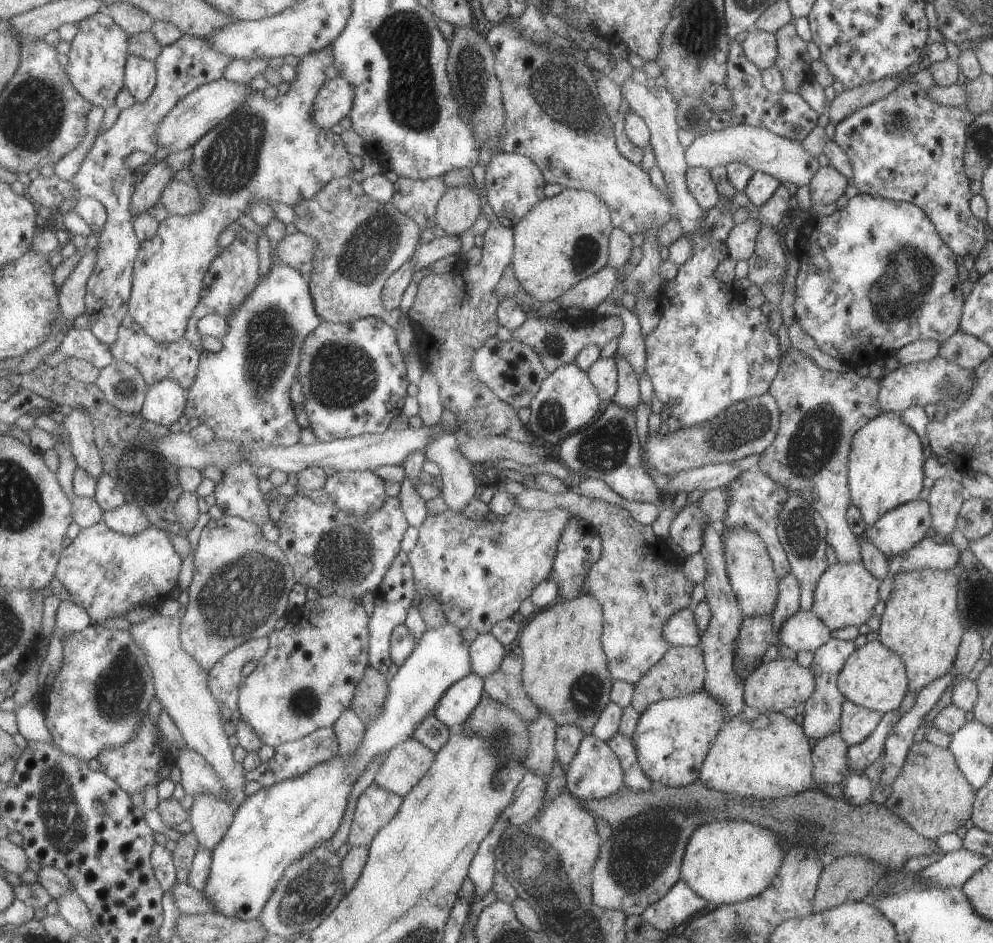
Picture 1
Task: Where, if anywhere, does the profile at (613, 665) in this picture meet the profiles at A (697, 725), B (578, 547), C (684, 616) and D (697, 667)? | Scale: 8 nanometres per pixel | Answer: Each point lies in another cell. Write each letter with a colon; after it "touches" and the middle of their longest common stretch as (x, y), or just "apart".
A: apart
B: touches (600, 545)
C: touches (665, 622)
D: touches (652, 665)

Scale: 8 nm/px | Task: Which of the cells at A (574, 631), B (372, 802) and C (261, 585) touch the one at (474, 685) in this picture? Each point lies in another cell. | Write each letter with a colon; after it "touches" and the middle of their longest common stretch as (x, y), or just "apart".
A: apart
B: apart
C: apart

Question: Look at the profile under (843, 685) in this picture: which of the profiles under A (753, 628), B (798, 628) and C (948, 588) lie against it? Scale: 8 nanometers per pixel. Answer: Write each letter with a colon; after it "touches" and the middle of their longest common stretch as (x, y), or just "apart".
A: apart
B: apart
C: touches (898, 657)

